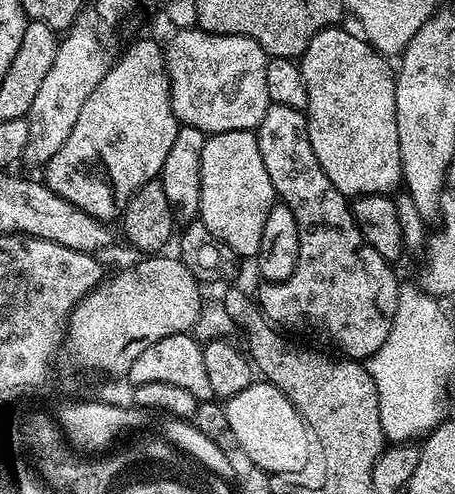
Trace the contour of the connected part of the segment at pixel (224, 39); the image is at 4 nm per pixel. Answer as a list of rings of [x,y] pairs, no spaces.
[[[179,29],[171,44],[166,44],[167,76],[171,82],[173,113],[185,127],[196,127],[207,135],[220,135],[226,131],[255,131],[265,113],[271,108],[269,84],[265,82],[268,54],[244,35],[214,35],[198,29]]]

